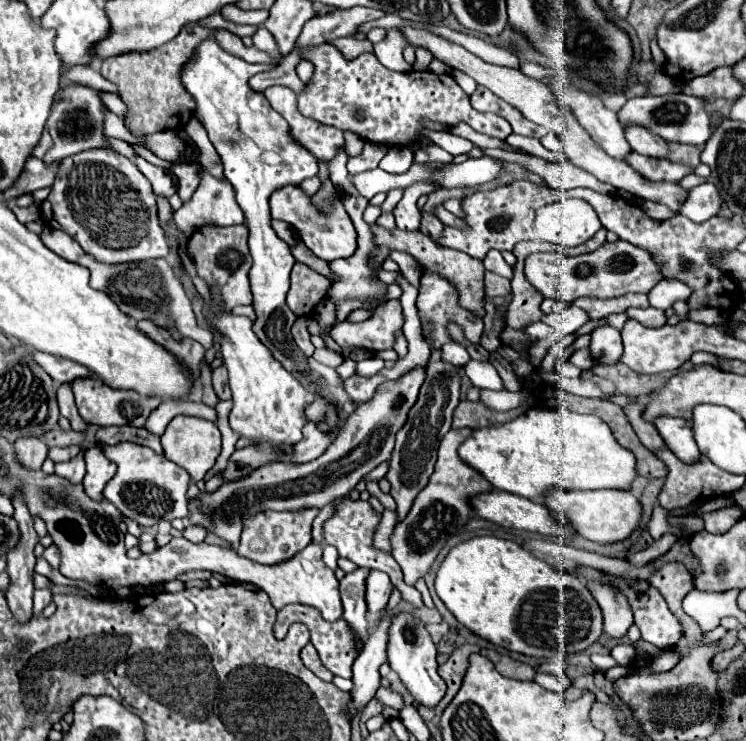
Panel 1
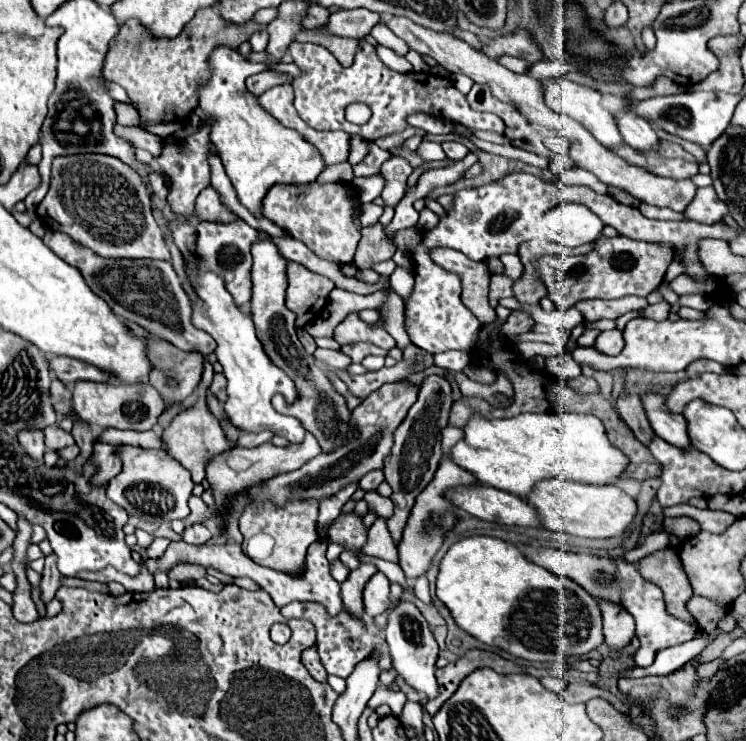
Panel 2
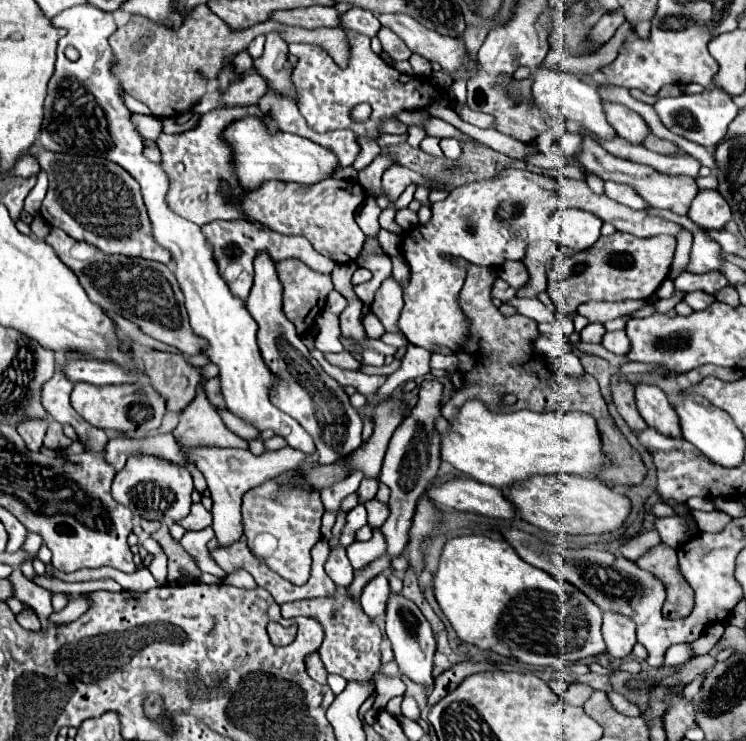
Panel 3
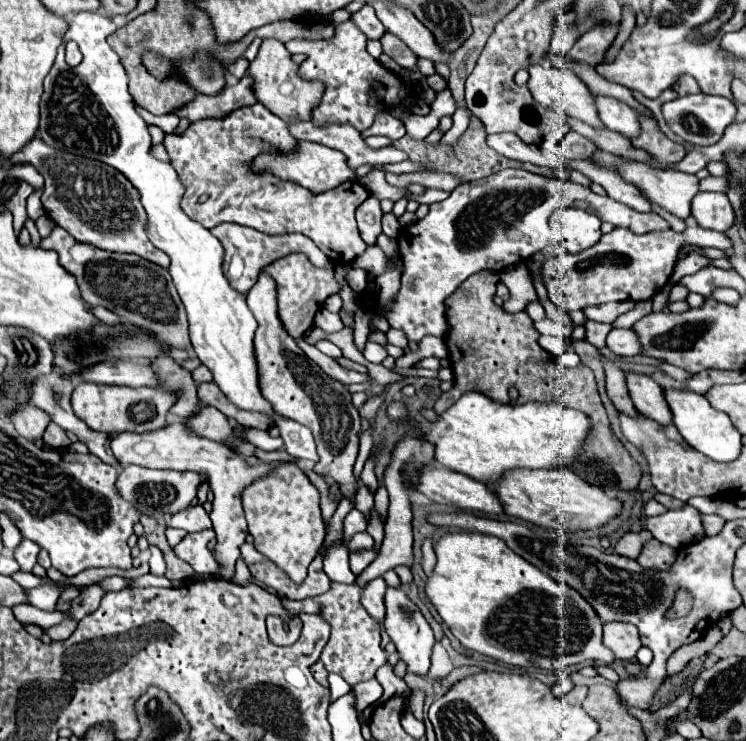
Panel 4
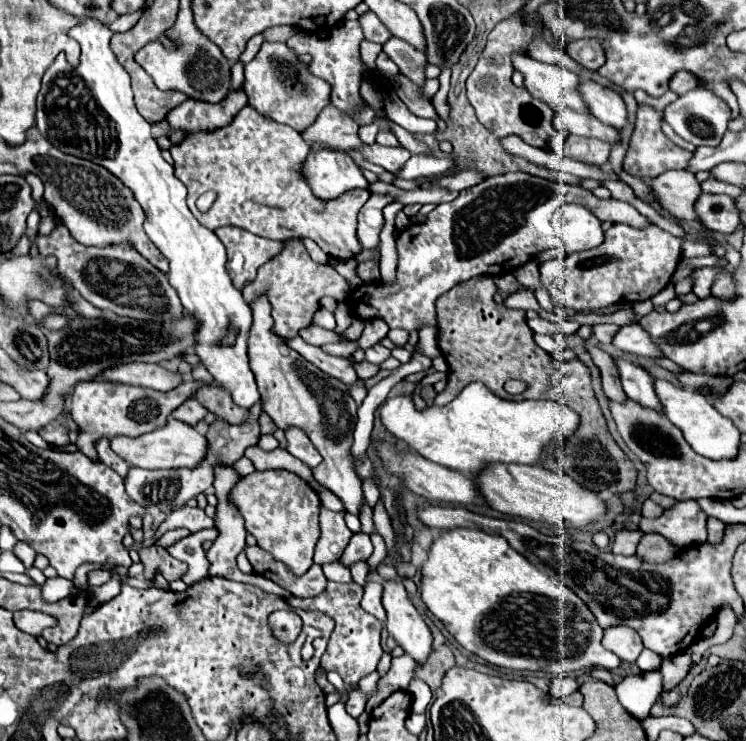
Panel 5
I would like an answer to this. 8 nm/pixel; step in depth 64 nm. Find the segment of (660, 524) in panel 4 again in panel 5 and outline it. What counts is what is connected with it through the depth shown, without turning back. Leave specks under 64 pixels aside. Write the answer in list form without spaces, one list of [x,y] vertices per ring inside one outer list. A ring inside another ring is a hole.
[[[682,500],[656,520],[642,518],[638,528],[642,532],[658,532],[678,548],[688,548],[706,542],[706,520],[708,516],[696,500]]]

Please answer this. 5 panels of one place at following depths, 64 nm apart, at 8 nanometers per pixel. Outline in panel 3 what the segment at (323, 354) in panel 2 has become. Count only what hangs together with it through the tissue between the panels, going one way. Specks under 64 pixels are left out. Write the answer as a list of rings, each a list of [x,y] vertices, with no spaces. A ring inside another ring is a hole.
[[[340,352],[340,354],[326,354],[328,362],[332,362],[334,366],[340,366],[340,368],[348,368],[348,370],[360,370],[362,364],[356,362],[348,352]]]

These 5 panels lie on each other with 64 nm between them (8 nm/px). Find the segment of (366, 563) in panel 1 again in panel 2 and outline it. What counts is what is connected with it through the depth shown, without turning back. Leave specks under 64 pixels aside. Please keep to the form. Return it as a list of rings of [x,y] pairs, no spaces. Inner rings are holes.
[[[346,514],[334,520],[334,524],[328,530],[330,542],[340,542],[344,548],[358,550],[366,542],[366,528],[362,524],[362,518],[356,514]],[[362,556],[362,562],[372,562],[372,564],[376,564],[378,570],[388,576],[390,582],[398,582],[402,588],[408,588],[406,578],[404,578],[404,572],[402,572],[402,568],[400,568],[398,564],[392,564],[392,562],[380,560],[380,558],[370,558],[370,556]]]

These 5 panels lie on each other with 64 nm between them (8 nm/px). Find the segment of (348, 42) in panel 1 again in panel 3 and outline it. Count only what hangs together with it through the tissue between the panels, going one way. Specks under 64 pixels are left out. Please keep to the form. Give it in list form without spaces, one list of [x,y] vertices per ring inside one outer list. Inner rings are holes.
[[[196,6],[182,12],[182,24],[178,30],[156,24],[146,16],[132,16],[130,22],[118,28],[110,38],[112,52],[116,56],[116,72],[120,72],[120,82],[124,90],[146,104],[154,116],[158,118],[176,118],[188,112],[200,96],[204,96],[208,80],[216,78],[222,68],[228,64],[238,52],[246,50],[248,44],[258,34],[270,34],[280,30],[278,34],[286,42],[308,42],[326,48],[326,52],[338,60],[342,66],[348,62],[348,44],[342,28],[298,28],[286,26],[276,20],[268,20],[264,24],[256,24],[246,28],[244,32],[228,32],[226,24],[212,14],[206,6]]]

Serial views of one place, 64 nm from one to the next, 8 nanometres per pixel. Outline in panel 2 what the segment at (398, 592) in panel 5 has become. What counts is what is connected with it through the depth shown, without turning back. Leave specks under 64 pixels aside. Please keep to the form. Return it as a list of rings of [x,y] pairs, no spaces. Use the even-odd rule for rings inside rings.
[[[396,602],[388,614],[386,624],[386,642],[390,646],[392,654],[392,666],[398,670],[398,674],[418,692],[424,692],[428,698],[434,698],[438,694],[438,682],[436,682],[436,658],[438,658],[438,644],[432,636],[430,624],[424,620],[420,610],[412,602]]]

